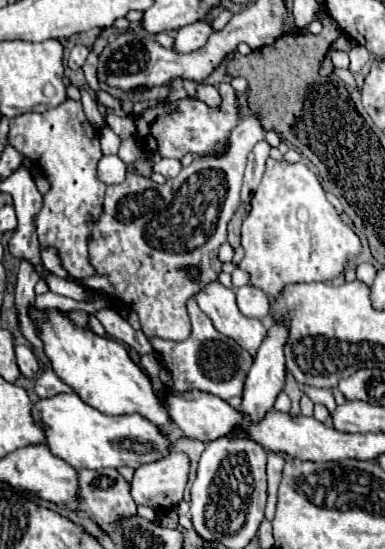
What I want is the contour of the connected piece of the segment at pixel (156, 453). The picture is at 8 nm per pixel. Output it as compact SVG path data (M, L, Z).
M75 392L37 398L31 408L31 416L37 424L41 424L49 450L77 470L119 466L137 468L141 464L159 460L167 454L169 448L169 438L143 416L107 416L97 408L85 404Z

